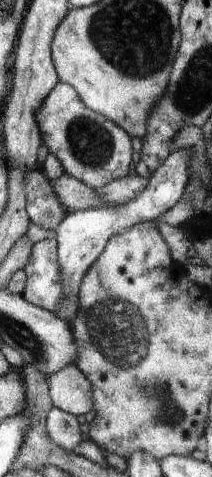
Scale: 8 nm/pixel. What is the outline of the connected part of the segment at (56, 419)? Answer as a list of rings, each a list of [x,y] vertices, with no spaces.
[[[51,407],[51,411],[47,411],[45,423],[47,437],[57,449],[61,447],[65,453],[77,454],[75,447],[79,447],[79,443],[83,441],[77,416]]]

